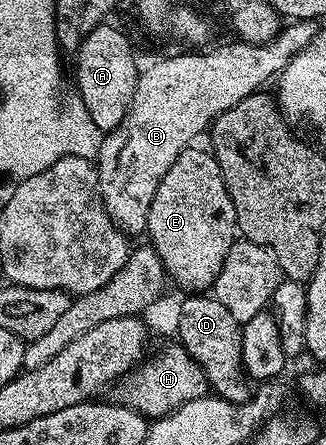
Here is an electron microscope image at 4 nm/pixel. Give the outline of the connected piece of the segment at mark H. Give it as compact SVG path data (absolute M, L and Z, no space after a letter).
M179 343L168 345L149 356L115 386L115 400L119 404L138 411L146 418L159 419L199 397L209 396L208 380L202 367Z

